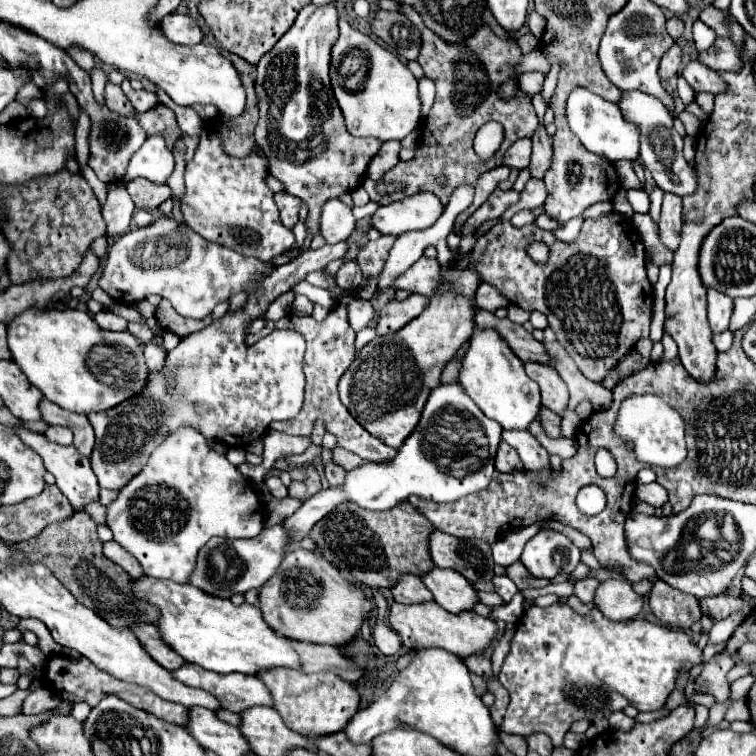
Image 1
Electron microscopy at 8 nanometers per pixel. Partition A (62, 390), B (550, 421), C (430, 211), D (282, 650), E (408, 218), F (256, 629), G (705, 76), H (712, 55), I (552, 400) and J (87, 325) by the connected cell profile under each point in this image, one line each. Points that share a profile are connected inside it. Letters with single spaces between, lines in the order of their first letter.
A J
B
C E
D F
G
H
I

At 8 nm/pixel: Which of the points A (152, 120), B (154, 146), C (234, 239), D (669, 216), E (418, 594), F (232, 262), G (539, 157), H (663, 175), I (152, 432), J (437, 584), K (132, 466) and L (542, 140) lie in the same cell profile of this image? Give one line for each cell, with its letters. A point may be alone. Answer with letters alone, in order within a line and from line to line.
A
B
C
D
E
F
G L
H
I K
J

